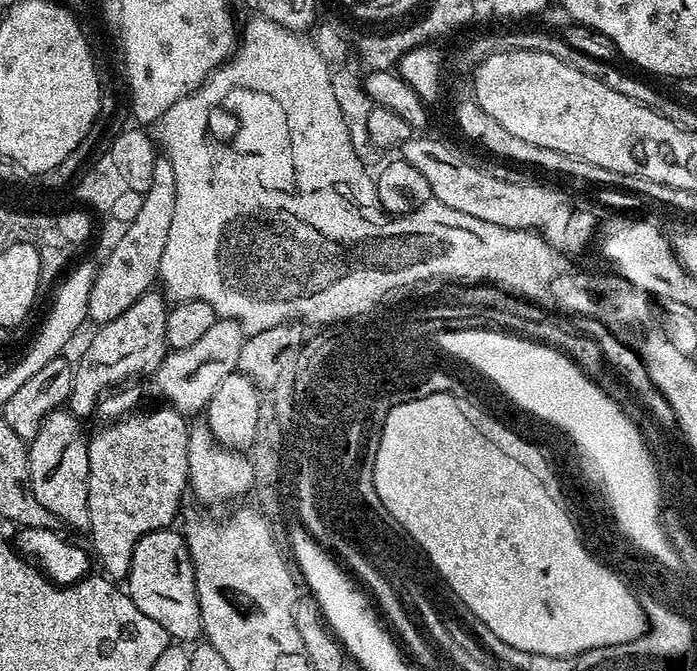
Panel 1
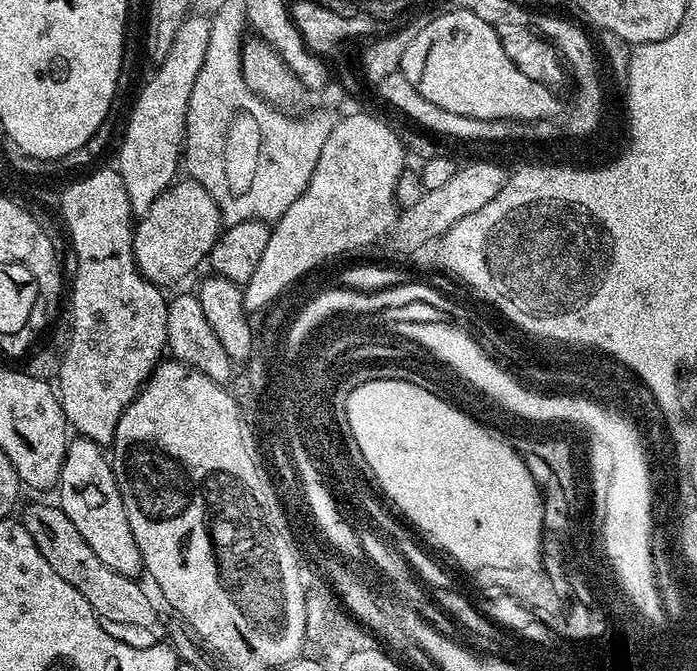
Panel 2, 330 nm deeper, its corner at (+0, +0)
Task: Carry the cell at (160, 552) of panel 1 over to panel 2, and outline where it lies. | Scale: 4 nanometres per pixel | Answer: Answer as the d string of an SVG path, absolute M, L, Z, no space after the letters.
M81 435L69 439L66 458L62 462L59 492L59 508L66 514L66 518L70 518L70 522L74 522L78 534L82 534L82 538L86 538L90 550L94 550L94 554L98 554L98 558L102 558L102 562L106 562L106 566L110 566L110 570L118 570L118 574L133 578L139 577L139 572L145 571L142 554L138 550L138 542L134 542L134 530L130 530L130 518L126 518L126 506L122 502L122 494L116 485L112 461L109 453L101 445L87 440Z

